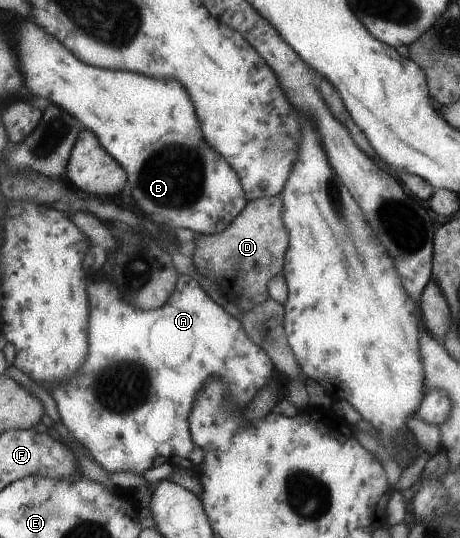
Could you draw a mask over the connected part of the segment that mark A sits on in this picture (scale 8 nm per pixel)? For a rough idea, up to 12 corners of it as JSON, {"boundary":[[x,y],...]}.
{"boundary":[[195,279],[151,309],[87,281],[87,353],[47,391],[109,474],[191,472],[209,375],[284,378]]}

